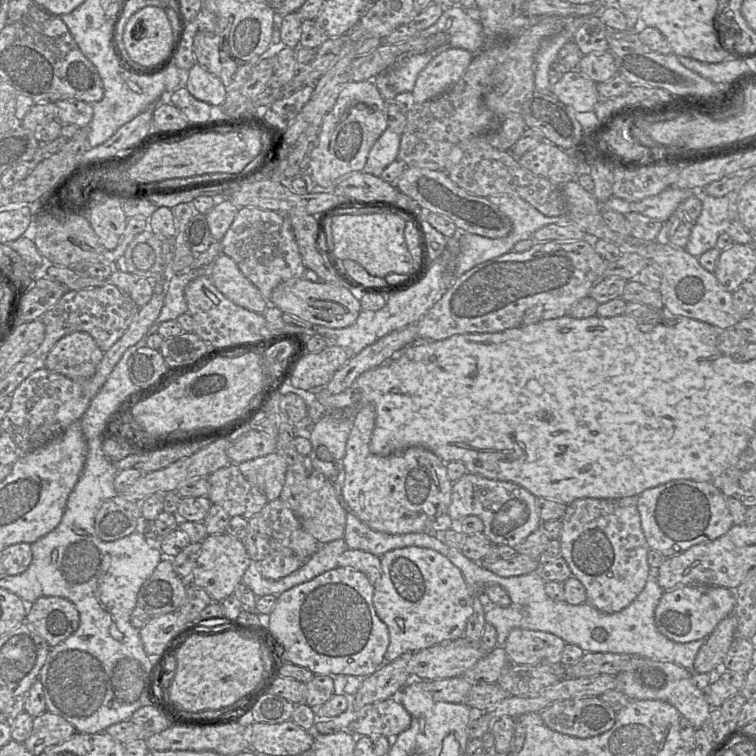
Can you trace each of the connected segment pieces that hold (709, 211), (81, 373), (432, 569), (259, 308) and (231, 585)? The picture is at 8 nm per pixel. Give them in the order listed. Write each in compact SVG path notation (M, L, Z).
M727 196L704 197L701 214L685 247L687 252L698 258L707 250L716 247L718 237L724 233L723 221L728 219L728 206Z
M73 332L62 337L46 358L45 368L72 380L92 377L104 353L86 332Z
M411 546L386 552L380 557L380 563L381 576L374 583L373 606L389 632L386 662L391 662L404 653L414 653L463 637L472 614L472 595L461 571L448 558L432 549Z
M223 253L217 257L210 278L226 298L244 309L263 314L269 307L269 301L259 289L243 275L235 261Z
M226 533L207 535L201 542L201 550L192 573L192 585L204 589L213 602L221 603L234 593L251 561L242 540Z

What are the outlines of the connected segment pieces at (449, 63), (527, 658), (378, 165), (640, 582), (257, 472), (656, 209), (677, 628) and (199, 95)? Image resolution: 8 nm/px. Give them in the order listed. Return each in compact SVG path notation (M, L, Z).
M449 48L436 54L419 73L412 90L415 103L423 103L449 91L461 79L474 54L462 48Z
M512 629L503 645L509 664L539 665L560 663L566 642L544 631Z
M387 128L370 149L363 171L381 176L383 170L397 159L399 148L400 135Z
M637 498L576 499L561 518L561 556L584 585L587 602L607 614L619 612L634 601L652 575L647 561L650 547L641 528Z
M276 452L237 465L242 475L257 487L268 501L280 499L288 464Z
M669 187L657 195L638 202L628 202L612 196L601 204L603 210L613 210L623 215L637 212L664 223L670 218L678 205L692 195L694 195L694 192L691 189Z
M679 586L664 591L658 602L654 618L660 633L678 643L687 643L707 638L716 626L733 613L734 591L718 586Z
M198 63L188 71L185 87L192 96L213 108L219 108L227 97L227 89L221 79Z

